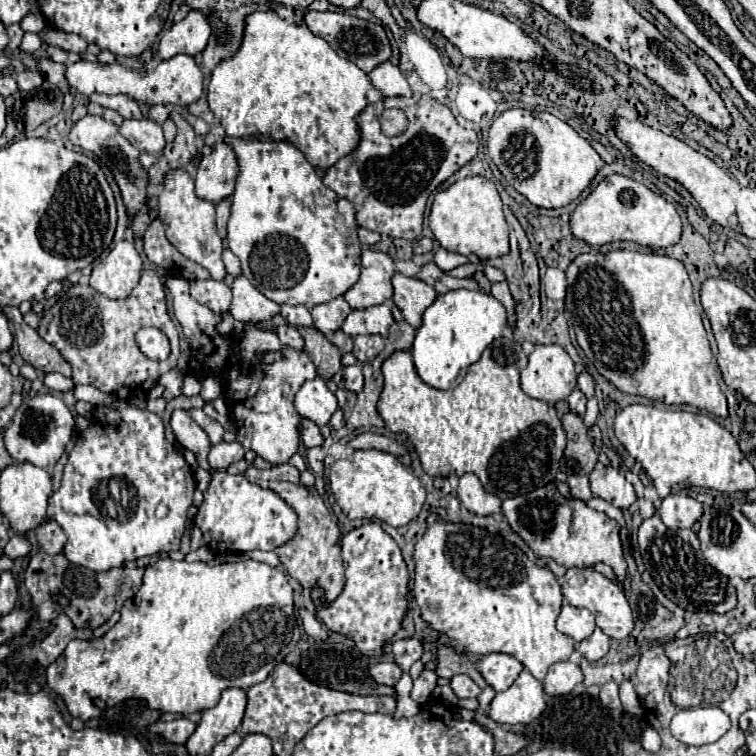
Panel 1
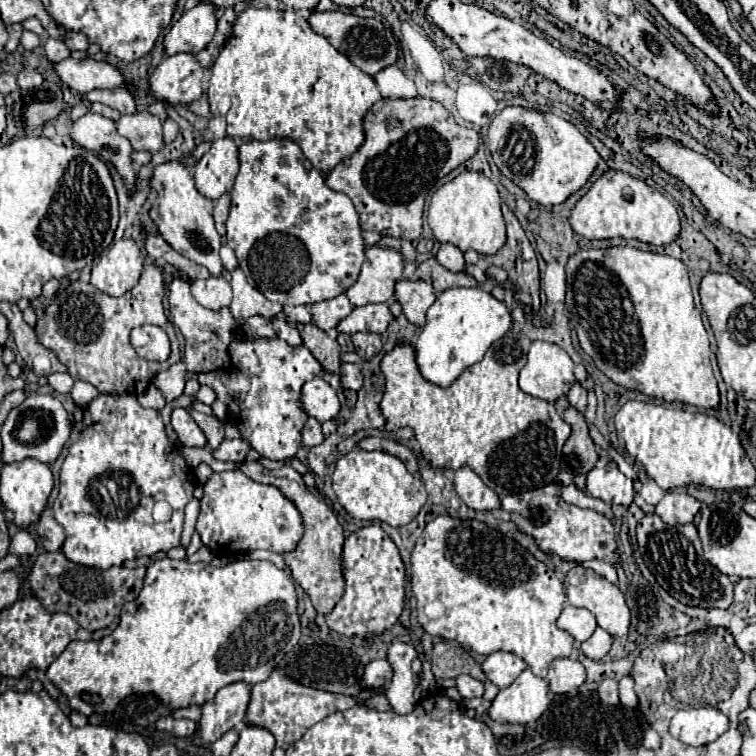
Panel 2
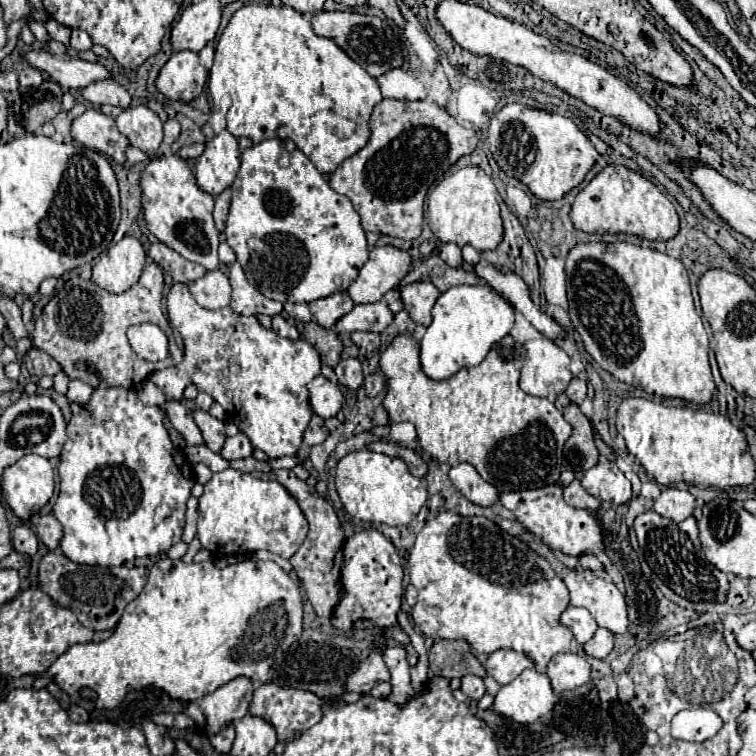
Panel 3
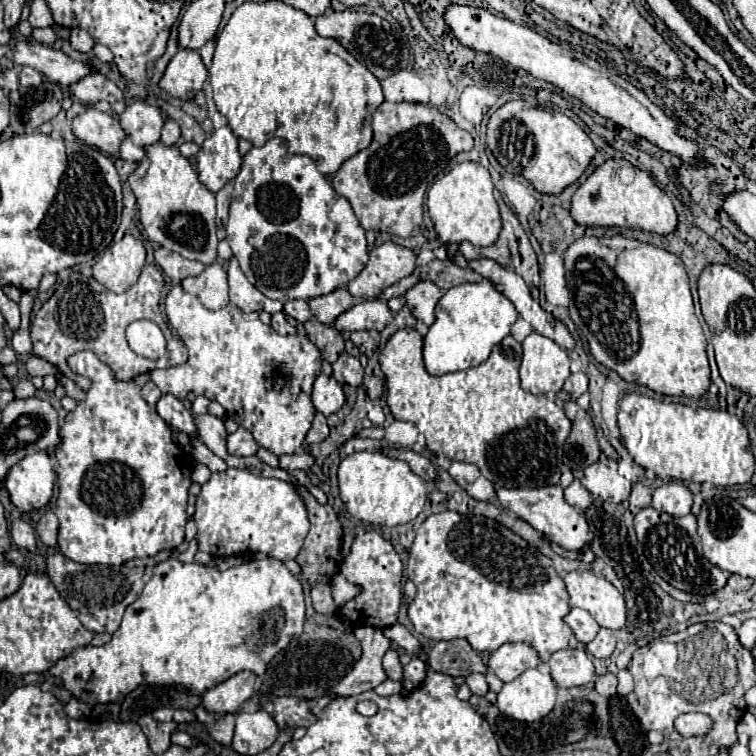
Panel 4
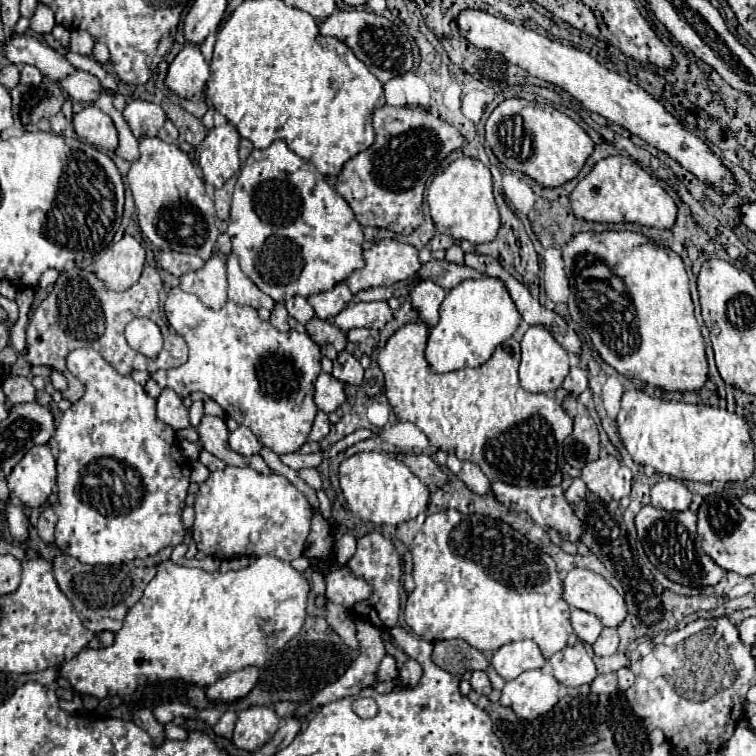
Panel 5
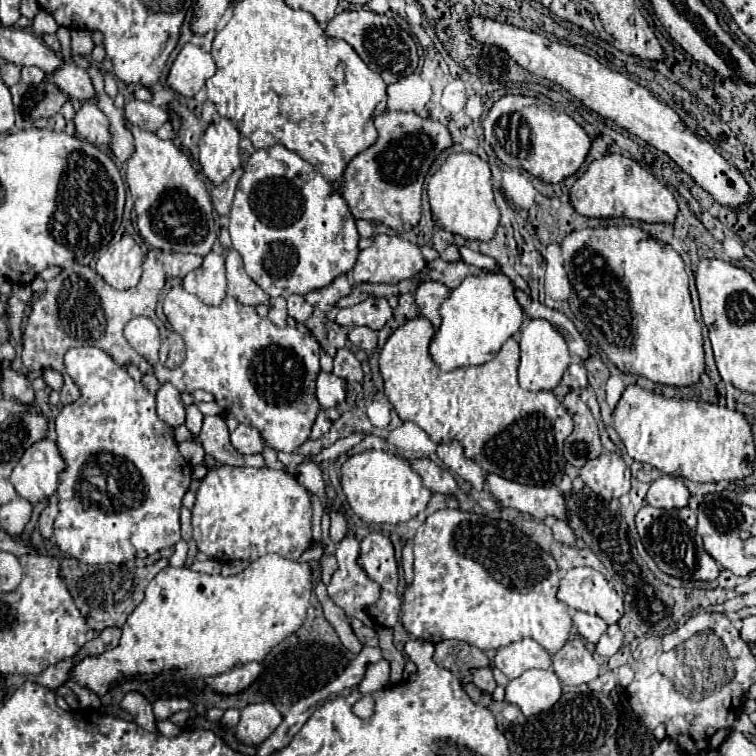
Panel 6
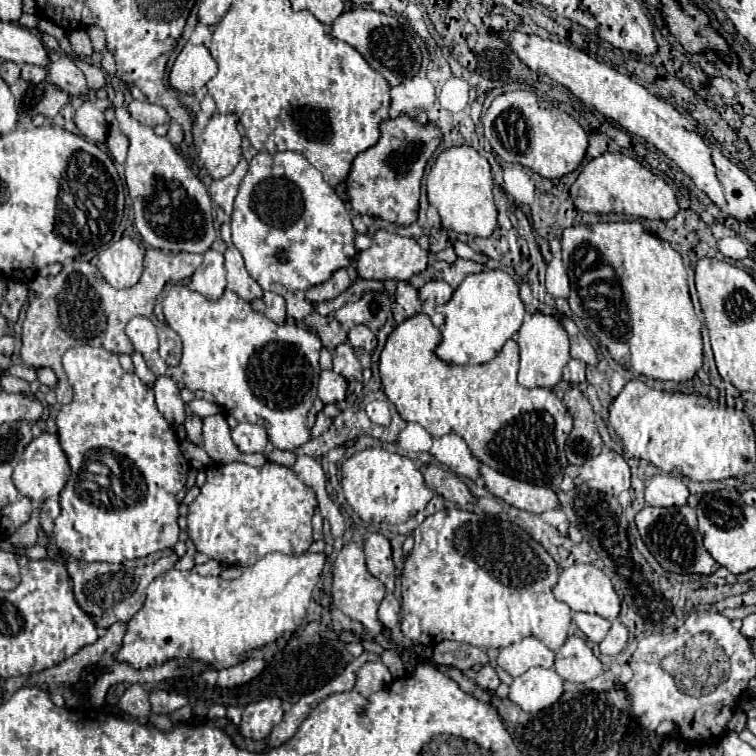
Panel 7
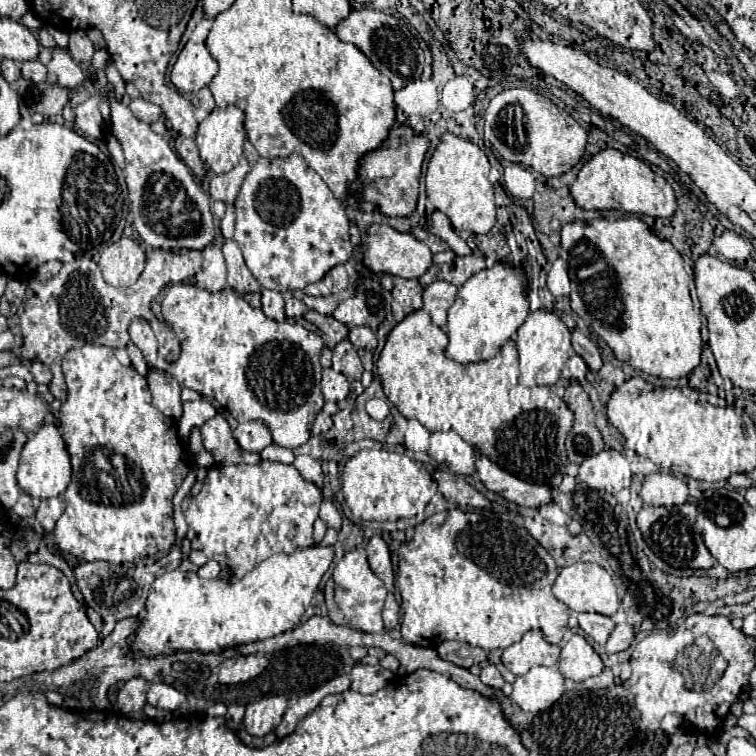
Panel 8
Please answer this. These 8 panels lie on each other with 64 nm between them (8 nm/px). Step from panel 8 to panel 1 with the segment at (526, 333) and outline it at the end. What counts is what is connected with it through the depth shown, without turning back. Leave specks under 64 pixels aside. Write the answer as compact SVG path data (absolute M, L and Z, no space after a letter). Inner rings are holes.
M536 344L534 352L528 356L528 366L520 372L520 384L522 384L522 390L528 396L544 400L548 404L564 400L576 388L574 362L572 362L572 358L568 356L568 352L562 346L556 346L556 344Z

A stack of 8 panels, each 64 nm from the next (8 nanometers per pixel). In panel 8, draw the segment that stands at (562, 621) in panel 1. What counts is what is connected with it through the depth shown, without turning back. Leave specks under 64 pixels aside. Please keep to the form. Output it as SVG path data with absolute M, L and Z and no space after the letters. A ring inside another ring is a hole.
M586 612L586 614L578 614L578 626L584 630L586 636L590 636L594 642L604 644L610 636L610 632L614 630L616 622L612 616L602 616L602 614L594 614L594 612Z

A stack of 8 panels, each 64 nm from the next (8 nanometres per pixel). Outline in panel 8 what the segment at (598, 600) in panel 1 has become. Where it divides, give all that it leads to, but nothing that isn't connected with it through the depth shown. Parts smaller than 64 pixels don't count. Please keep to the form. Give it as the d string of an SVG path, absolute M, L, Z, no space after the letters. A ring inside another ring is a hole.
M576 562L562 568L552 586L552 594L560 602L564 602L572 612L598 612L604 616L612 616L620 606L620 598L616 594L616 586L610 574L600 564L590 562Z

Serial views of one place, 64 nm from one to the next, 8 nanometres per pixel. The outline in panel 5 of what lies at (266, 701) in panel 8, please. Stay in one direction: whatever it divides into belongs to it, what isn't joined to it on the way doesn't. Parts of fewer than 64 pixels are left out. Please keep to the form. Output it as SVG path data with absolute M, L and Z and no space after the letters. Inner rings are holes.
M250 706L238 714L232 740L238 748L254 752L274 736L278 726L280 726L280 718L274 708Z

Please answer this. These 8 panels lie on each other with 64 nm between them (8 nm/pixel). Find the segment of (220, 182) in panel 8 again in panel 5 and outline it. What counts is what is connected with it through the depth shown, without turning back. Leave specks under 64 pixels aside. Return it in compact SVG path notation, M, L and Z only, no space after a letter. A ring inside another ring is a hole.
M232 176L230 180L224 182L222 188L214 190L214 206L216 206L216 214L220 220L228 220L230 216L230 204L232 204L232 192L234 192L236 180L238 176Z

